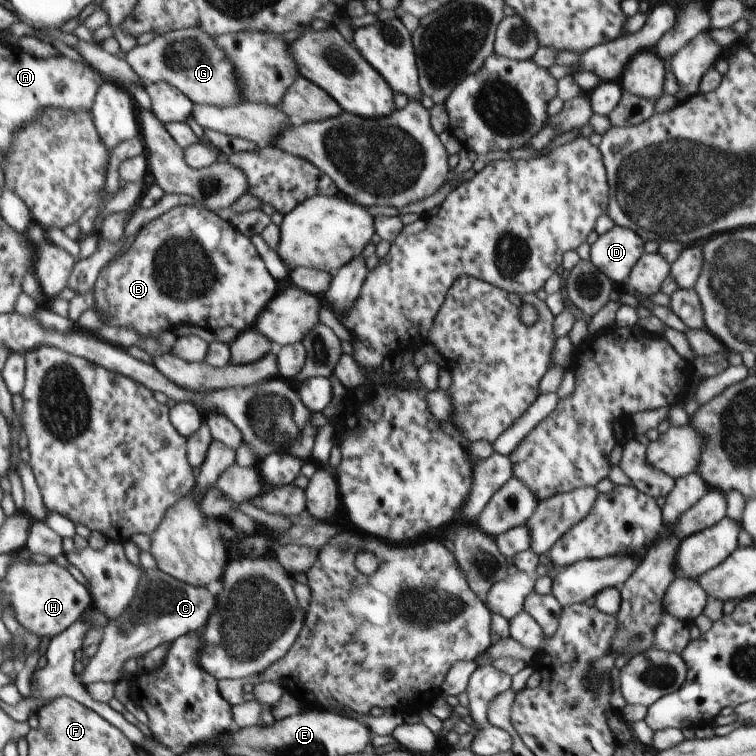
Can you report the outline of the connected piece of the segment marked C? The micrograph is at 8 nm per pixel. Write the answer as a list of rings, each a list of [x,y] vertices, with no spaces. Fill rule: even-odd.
[[[142,569],[136,598],[129,604],[128,611],[113,618],[104,628],[103,640],[96,646],[97,653],[85,666],[79,681],[86,686],[98,681],[118,683],[121,679],[130,680],[130,674],[124,672],[126,660],[137,659],[159,644],[172,642],[186,633],[202,631],[215,607],[215,598],[206,587],[180,582],[160,569]]]

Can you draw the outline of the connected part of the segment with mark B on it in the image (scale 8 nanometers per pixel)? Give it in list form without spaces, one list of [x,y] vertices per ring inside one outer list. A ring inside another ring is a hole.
[[[194,204],[175,206],[140,228],[129,249],[100,271],[92,291],[94,308],[108,324],[130,329],[136,336],[158,338],[178,324],[200,326],[211,332],[226,326],[241,332],[249,330],[276,294],[276,281],[250,238],[202,204]]]

